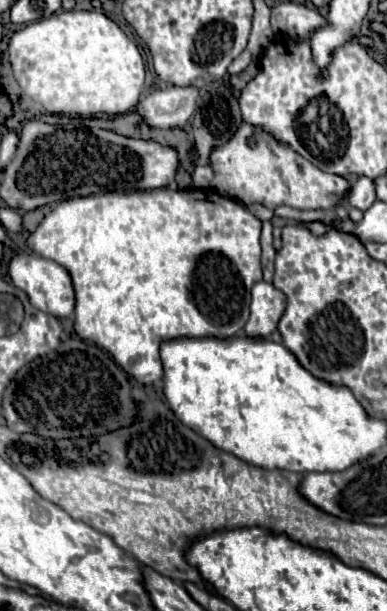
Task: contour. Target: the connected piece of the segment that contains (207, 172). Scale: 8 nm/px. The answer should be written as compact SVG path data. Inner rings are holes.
M196 166L196 170L192 172L192 180L196 188L206 188L212 178L214 178L214 170L210 166Z

